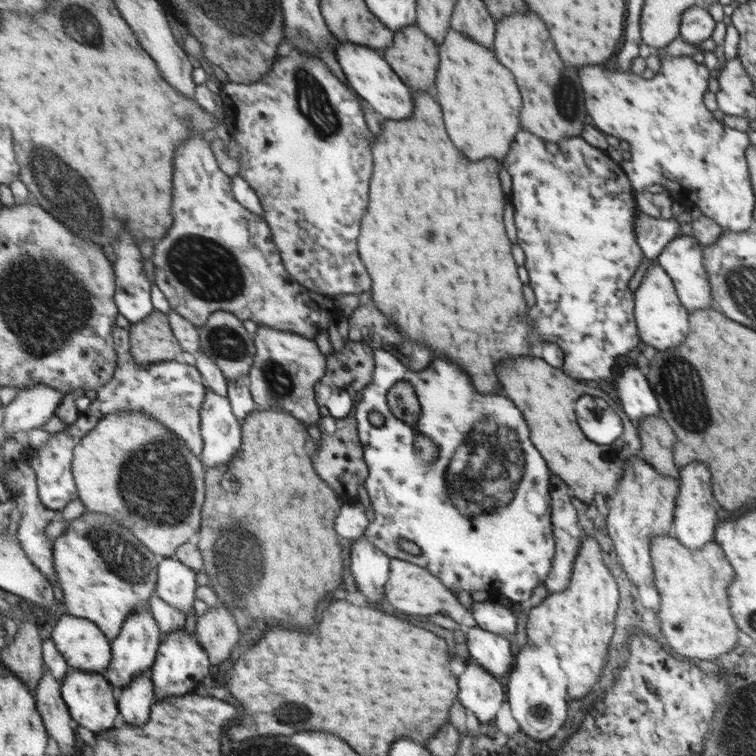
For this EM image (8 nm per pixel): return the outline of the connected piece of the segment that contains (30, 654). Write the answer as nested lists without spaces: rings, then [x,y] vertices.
[[[28,620],[17,628],[16,637],[2,650],[3,662],[33,691],[44,678],[44,638],[34,620]]]

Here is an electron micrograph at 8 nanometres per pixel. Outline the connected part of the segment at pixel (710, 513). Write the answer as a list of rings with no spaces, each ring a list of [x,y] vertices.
[[[693,462],[693,466],[682,466],[678,469],[678,481],[680,490],[674,506],[671,535],[691,550],[701,549],[713,538],[715,528],[715,508],[711,504],[709,472],[703,464]]]

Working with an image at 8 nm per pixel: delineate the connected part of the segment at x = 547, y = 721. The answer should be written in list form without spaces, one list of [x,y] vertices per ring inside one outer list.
[[[549,643],[541,646],[525,644],[516,653],[513,668],[509,670],[507,678],[507,702],[511,716],[516,720],[521,731],[534,740],[551,738],[567,716],[567,700],[565,700],[565,684],[567,676],[561,680],[560,664],[557,664],[556,650]]]

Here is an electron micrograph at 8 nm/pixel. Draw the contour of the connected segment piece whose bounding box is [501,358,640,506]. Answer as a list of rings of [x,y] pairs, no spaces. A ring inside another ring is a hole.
[[[513,358],[513,362],[505,362],[505,366],[501,366],[501,382],[505,382],[505,392],[509,398],[513,398],[513,402],[525,410],[525,422],[529,422],[529,430],[533,430],[533,446],[545,454],[545,462],[549,462],[549,470],[553,470],[551,474],[567,482],[573,490],[573,496],[579,498],[583,505],[585,502],[587,506],[591,505],[591,498],[595,494],[602,494],[604,498],[611,497],[613,490],[617,490],[615,482],[619,476],[623,476],[625,458],[638,456],[640,452],[638,429],[622,411],[615,396],[609,398],[597,388],[583,386],[577,379],[571,380],[569,375],[552,368],[541,358]],[[583,394],[603,398],[620,418],[622,433],[611,444],[593,444],[577,428],[573,404]]]

